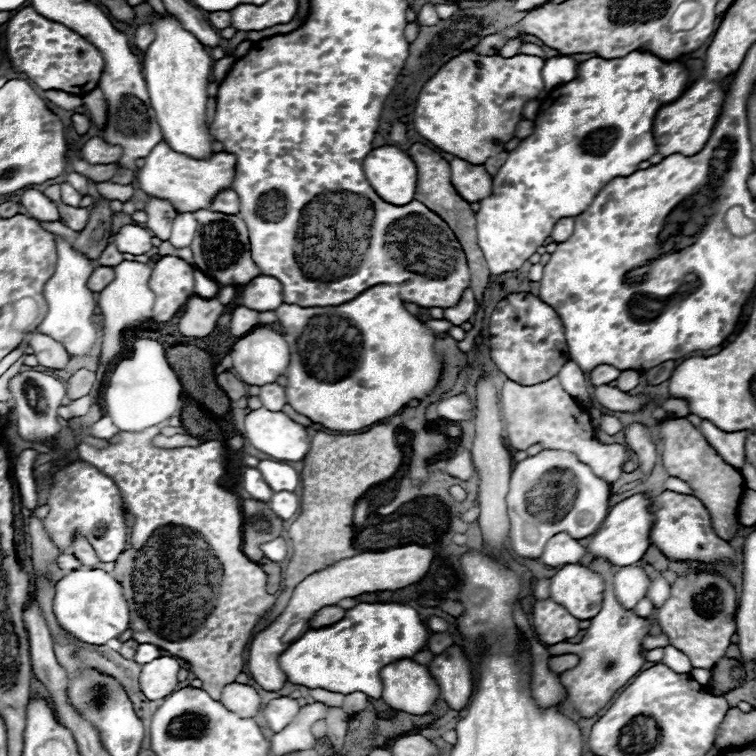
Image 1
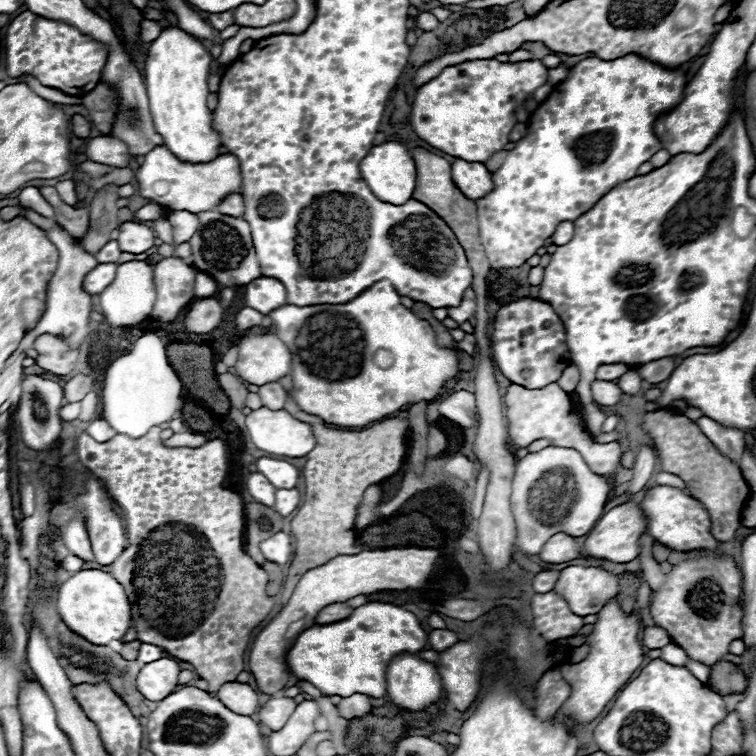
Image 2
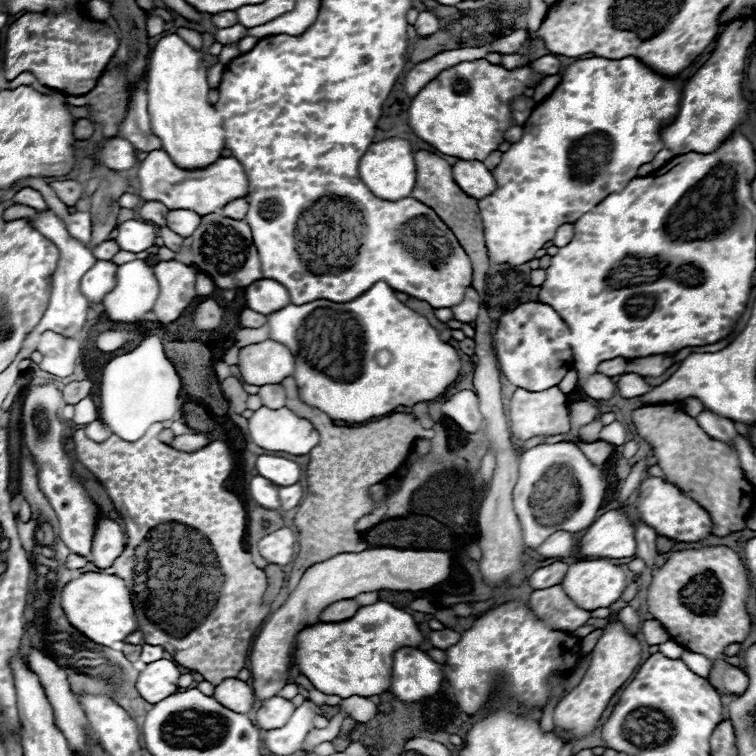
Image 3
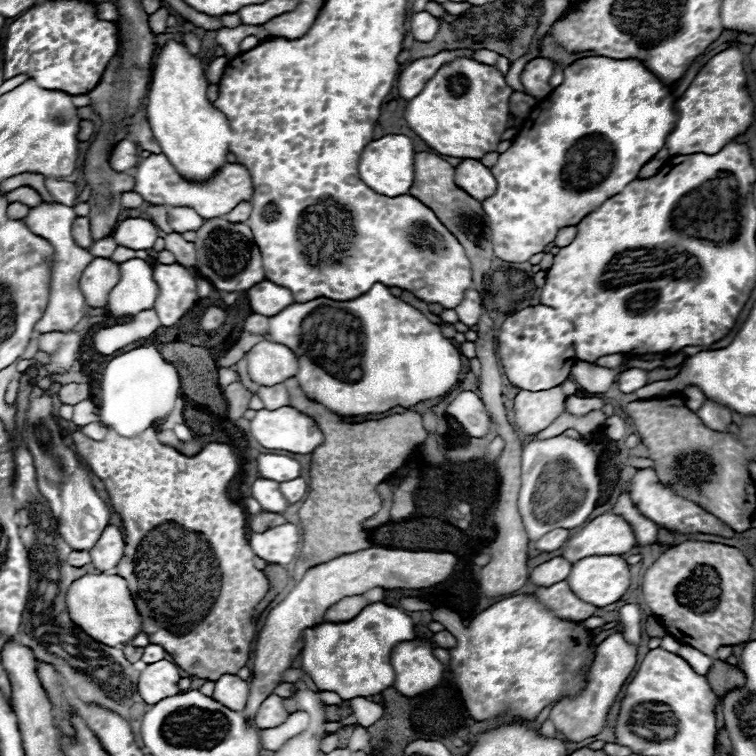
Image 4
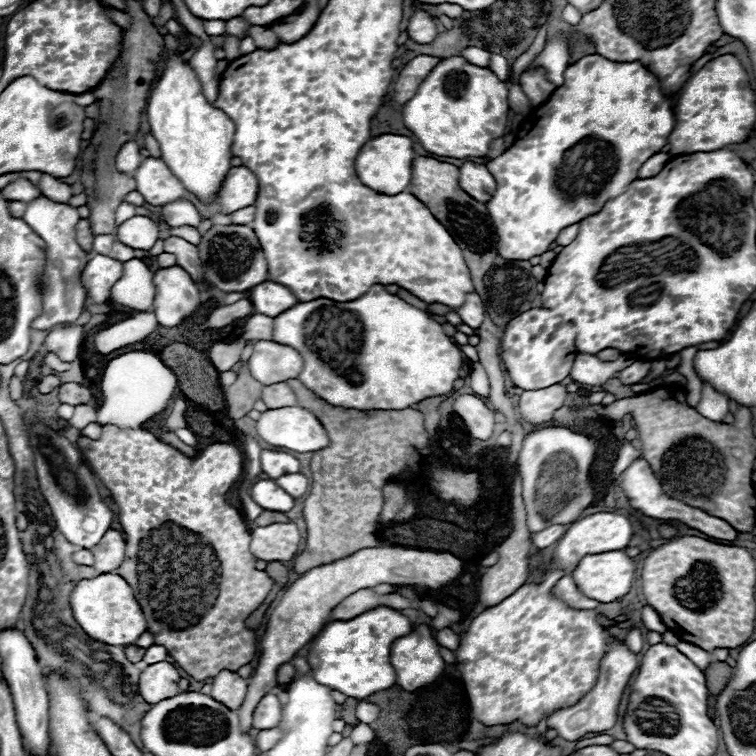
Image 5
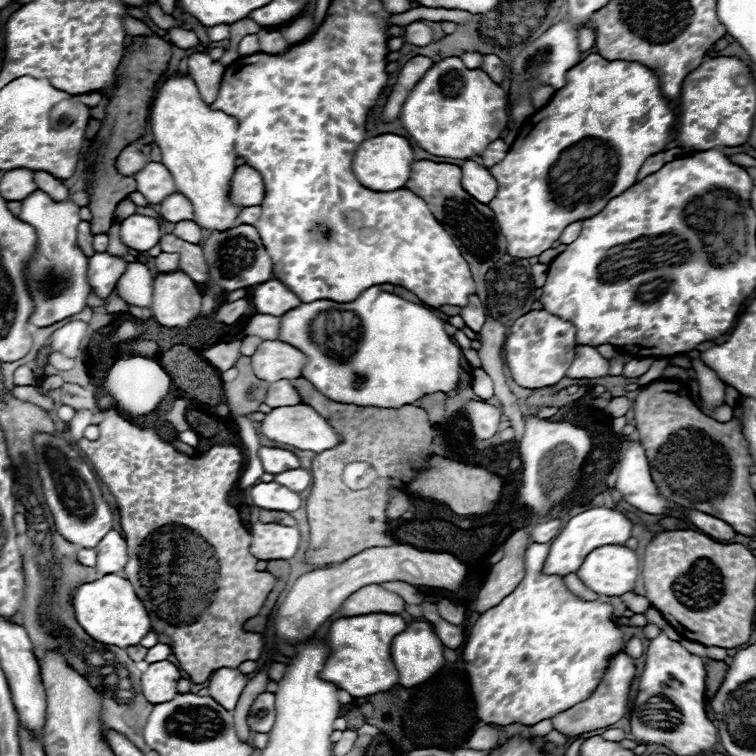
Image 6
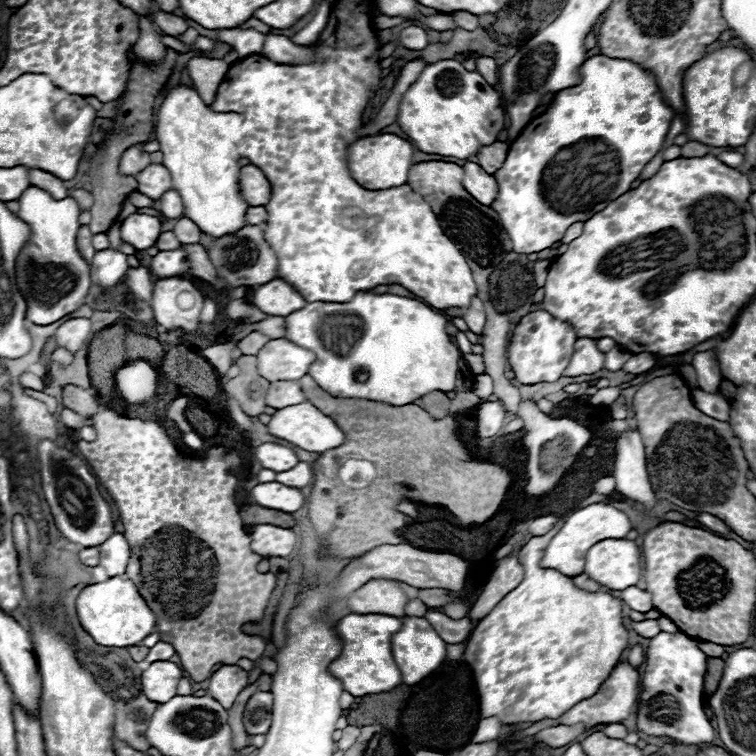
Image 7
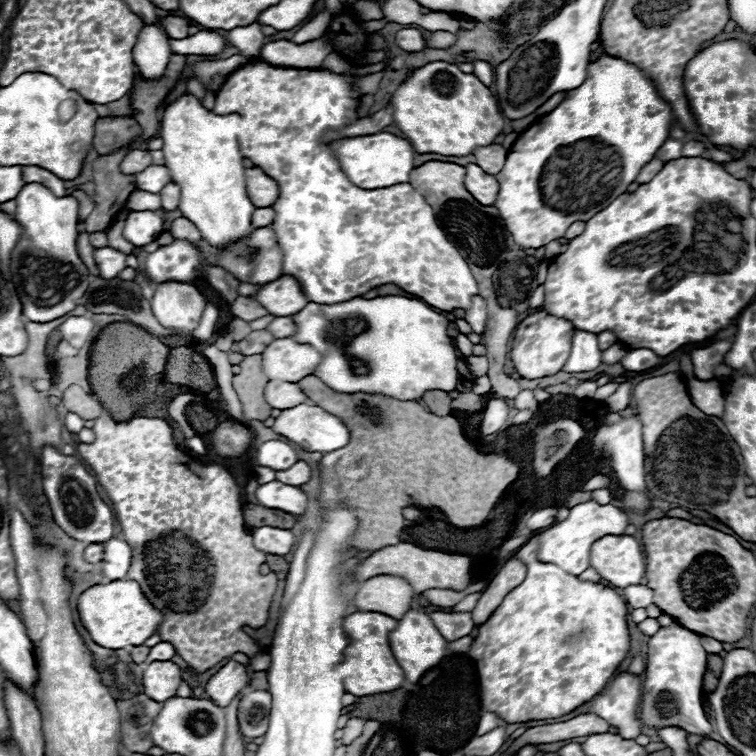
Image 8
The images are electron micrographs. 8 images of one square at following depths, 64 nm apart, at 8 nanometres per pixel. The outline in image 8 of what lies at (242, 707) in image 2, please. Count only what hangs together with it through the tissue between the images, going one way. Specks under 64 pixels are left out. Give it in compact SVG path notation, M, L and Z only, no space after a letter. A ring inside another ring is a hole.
M230 660L228 664L224 664L206 684L206 694L210 700L214 700L214 704L218 706L228 706L232 702L232 698L246 688L250 682L248 670L246 666Z

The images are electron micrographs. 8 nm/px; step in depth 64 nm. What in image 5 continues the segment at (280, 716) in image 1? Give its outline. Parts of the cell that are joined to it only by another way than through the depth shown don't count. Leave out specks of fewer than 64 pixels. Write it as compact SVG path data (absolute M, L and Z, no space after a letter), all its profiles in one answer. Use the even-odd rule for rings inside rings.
M266 694L266 696L258 702L258 706L256 706L256 710L254 710L252 728L256 728L256 730L276 728L280 716L282 716L282 710L280 710L280 700L278 700L278 696Z

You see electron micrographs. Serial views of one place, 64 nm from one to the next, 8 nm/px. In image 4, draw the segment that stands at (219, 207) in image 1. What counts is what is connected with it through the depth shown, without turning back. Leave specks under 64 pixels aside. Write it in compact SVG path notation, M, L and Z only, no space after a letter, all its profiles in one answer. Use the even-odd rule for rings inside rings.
M242 202L242 204L238 204L232 212L228 212L224 218L226 218L228 222L248 222L250 212L252 212L252 204L250 204L250 202Z

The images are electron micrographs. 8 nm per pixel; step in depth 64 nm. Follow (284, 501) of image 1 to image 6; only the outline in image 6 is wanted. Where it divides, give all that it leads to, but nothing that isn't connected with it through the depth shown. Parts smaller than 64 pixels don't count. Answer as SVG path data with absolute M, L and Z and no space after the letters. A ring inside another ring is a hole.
M294 468L294 470L286 470L282 474L276 474L274 482L286 484L286 488L294 488L294 492L302 492L304 488L310 486L312 474L306 468Z

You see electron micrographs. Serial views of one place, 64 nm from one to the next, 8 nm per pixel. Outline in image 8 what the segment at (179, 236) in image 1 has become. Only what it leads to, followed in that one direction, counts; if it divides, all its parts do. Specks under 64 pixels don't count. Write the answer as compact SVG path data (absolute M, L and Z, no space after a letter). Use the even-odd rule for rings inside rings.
M168 182L162 188L160 196L162 196L162 208L168 210L168 212L172 212L172 210L178 208L178 202L180 202L180 186L176 182Z

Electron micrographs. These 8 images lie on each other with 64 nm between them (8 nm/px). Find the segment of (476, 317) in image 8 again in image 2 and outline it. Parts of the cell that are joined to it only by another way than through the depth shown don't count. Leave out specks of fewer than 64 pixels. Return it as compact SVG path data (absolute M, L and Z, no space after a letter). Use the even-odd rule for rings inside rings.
M468 288L468 290L464 292L464 298L462 298L460 306L448 308L448 316L450 316L454 322L462 324L462 322L470 320L474 314L476 314L476 294L474 294L472 288Z

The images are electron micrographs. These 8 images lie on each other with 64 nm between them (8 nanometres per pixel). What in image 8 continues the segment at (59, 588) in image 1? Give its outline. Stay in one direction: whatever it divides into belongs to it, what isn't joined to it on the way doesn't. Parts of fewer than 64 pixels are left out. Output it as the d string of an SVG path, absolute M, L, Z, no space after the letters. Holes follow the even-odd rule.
M114 580L110 584L96 584L88 588L78 598L78 614L90 638L96 644L112 650L144 644L146 638L156 634L162 622L162 614L152 606L152 602L144 596L140 584L134 580Z

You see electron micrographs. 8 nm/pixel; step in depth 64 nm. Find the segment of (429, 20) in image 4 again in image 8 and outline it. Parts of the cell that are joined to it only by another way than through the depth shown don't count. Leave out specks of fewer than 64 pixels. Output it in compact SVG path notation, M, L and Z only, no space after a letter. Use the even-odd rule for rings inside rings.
M406 28L396 34L396 44L406 52L420 52L424 48L424 36L416 28Z

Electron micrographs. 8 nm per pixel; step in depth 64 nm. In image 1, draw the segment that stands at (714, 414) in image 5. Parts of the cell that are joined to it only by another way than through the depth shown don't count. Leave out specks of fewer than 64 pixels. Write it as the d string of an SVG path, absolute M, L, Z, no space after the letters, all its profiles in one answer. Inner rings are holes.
M708 420L700 422L700 432L706 436L706 440L710 442L710 446L734 468L742 468L746 462L744 456L744 440L750 434L748 430L742 432L724 432L718 426L714 426Z

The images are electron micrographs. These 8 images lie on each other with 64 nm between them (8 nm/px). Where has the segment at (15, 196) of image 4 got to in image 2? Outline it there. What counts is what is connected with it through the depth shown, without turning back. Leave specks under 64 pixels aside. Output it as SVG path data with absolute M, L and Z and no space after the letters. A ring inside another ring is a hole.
M34 186L24 188L24 190L18 194L18 202L20 202L20 206L32 208L34 212L38 212L38 214L44 216L44 218L54 218L52 206L44 200L44 196L40 194L40 190L34 188Z

